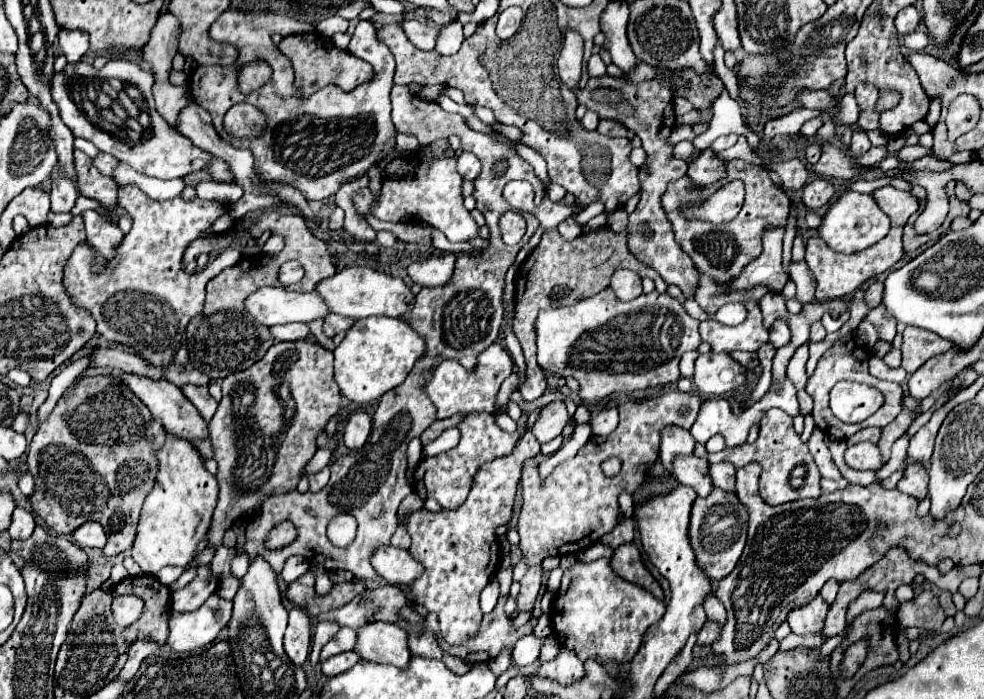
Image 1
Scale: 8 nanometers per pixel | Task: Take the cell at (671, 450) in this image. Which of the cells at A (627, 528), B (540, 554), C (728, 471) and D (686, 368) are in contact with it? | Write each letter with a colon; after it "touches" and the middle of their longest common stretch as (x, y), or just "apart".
A: apart
B: touches (661, 433)
C: apart
D: apart

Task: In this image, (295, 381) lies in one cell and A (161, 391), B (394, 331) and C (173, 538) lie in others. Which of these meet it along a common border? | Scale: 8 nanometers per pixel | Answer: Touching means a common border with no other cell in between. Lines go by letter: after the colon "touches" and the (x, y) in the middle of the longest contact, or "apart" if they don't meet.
A: touches (210, 439)
B: touches (333, 375)
C: touches (216, 504)

